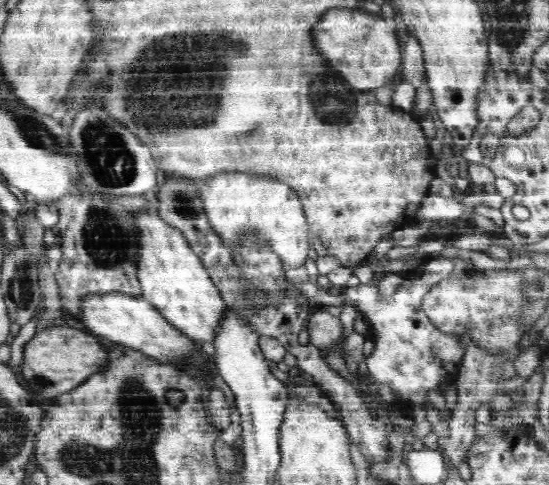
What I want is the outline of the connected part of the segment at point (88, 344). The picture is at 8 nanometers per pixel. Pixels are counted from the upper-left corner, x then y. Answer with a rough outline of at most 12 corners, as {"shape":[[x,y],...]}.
{"shape":[[63,324],[39,330],[21,378],[44,403],[107,366],[93,336]]}

